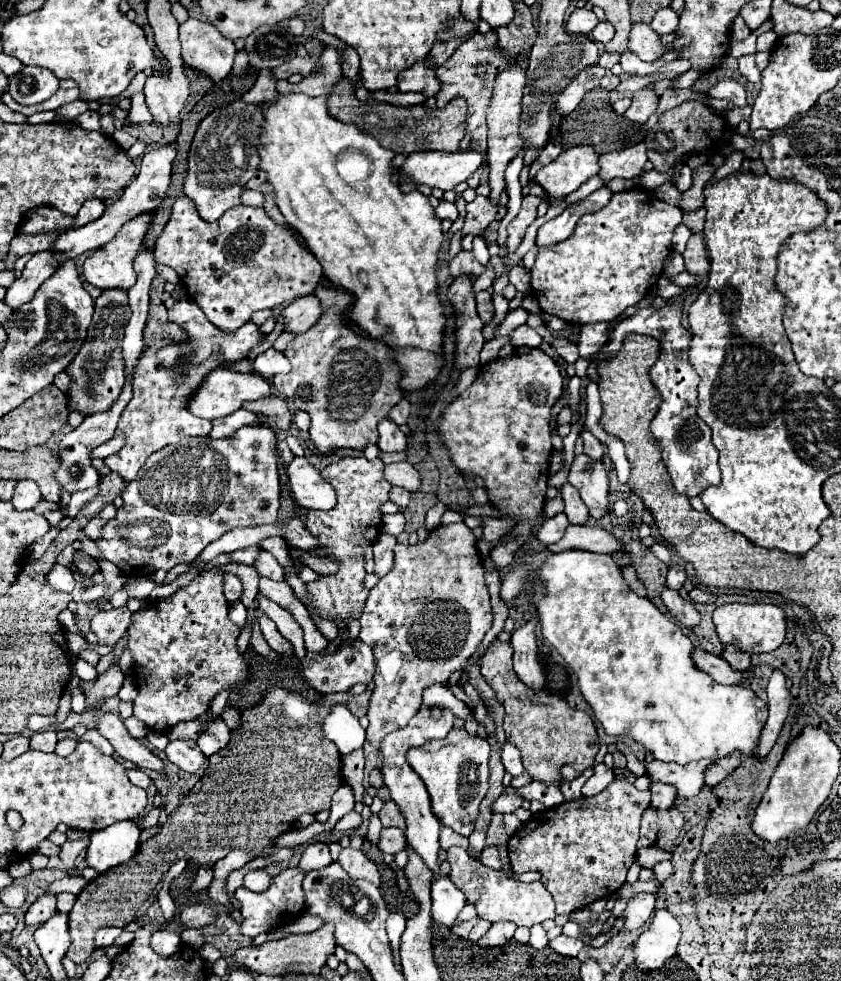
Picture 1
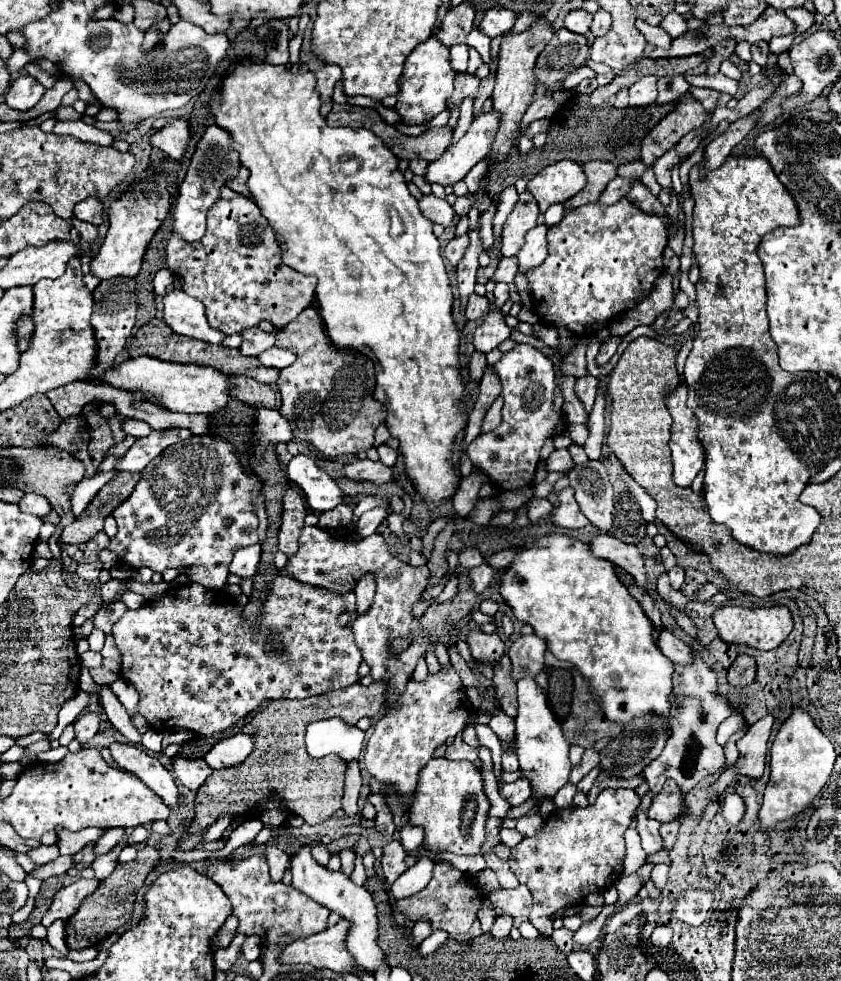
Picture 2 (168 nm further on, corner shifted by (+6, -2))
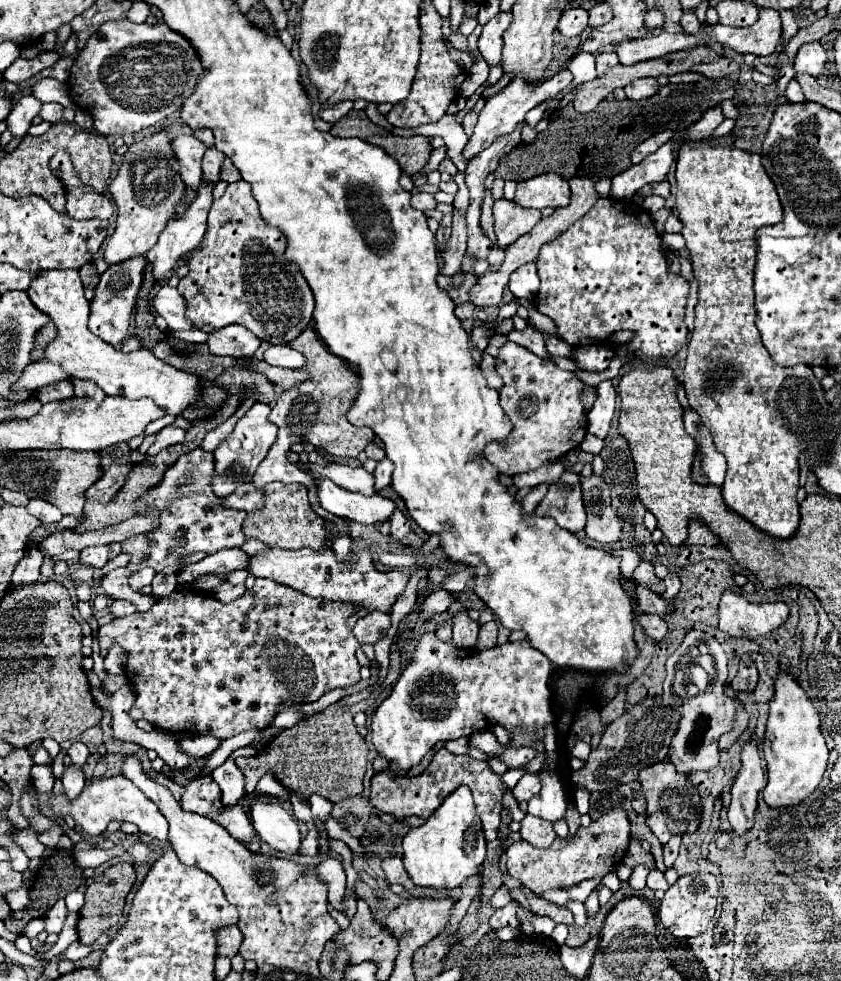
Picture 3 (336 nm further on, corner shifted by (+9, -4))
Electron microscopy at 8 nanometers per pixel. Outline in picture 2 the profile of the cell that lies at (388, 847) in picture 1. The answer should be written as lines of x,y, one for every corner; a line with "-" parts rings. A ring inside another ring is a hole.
390,840
384,848
384,854
382,854
382,870
384,870
384,876
386,876
386,882
392,884
404,870
404,858
406,858
406,852
402,850
402,844
398,840

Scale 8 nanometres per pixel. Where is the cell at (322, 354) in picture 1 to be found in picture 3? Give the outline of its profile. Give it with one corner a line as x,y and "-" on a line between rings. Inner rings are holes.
305,328
295,338
295,342
291,342
289,346
299,350
303,356
307,356
307,364
303,366
303,370
307,370
311,374
311,380
297,384
291,390
285,390
279,396
277,404
273,406
269,420
279,426
279,436
251,480
251,484
255,488
263,488
265,484
277,482
277,480
279,482
293,480
289,474
289,468
283,464
283,460
287,458
289,448
295,442
311,442
317,448
321,448
333,456
357,458
357,454
363,452
365,446
375,438
371,428
355,428
353,424
347,422
347,410
351,408
351,404
355,402
355,396
359,392
359,376
353,370
349,370
349,366
339,356
331,354
329,348
321,342
321,338
311,328

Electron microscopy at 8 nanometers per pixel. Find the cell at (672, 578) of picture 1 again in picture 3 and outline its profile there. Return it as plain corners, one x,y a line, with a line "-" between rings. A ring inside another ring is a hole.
671,572
671,574
667,574
667,578
665,578
663,582
665,582
665,592
661,594
661,598
665,598
665,600
673,600
673,598
677,596
679,588
681,588
681,582
679,582
679,576

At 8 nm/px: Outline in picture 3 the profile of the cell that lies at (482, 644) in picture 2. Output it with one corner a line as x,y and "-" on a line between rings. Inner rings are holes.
467,614
453,616
453,640
457,644
463,644
467,648
471,648
471,646
475,648
477,632
479,632
479,624
475,620
471,620

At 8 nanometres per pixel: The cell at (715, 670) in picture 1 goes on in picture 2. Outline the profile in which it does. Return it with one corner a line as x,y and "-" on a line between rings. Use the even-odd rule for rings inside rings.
664,630
660,634
660,640
658,640
658,646
662,650
662,654
672,660
674,664
692,664
694,662
694,656
692,656
692,650
690,646
686,646
682,640
678,640
670,630

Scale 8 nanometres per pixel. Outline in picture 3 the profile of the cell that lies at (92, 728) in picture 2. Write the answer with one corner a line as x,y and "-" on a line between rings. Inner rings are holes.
75,742
75,744
67,750
67,754
69,754
69,758
71,758
71,764
73,764
73,766
77,766
77,768
81,768
81,766
85,764
87,756
89,756
89,750
87,750
87,746
85,746
85,744

